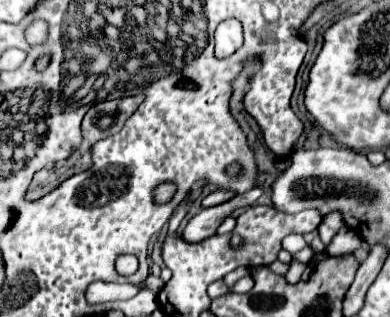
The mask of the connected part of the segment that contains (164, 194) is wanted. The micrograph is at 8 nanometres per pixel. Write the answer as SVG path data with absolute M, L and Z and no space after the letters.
M164 182L162 186L156 188L156 192L154 192L154 202L156 202L156 204L168 204L168 202L174 198L174 194L176 194L176 186L174 186L172 182Z

